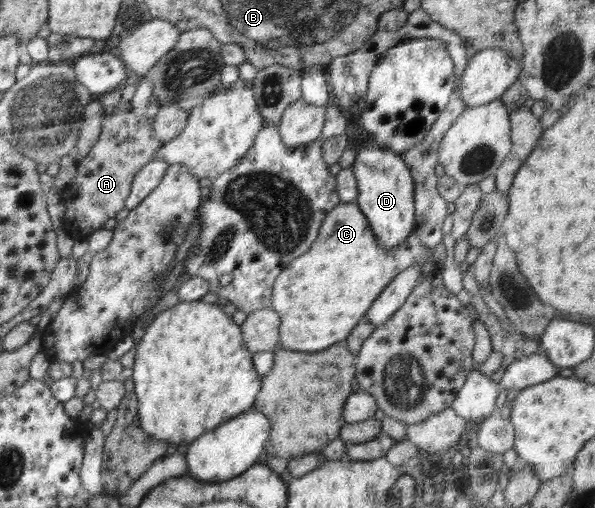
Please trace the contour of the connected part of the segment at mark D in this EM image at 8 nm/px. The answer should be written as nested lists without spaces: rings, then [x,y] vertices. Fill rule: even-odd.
[[[365,142],[359,148],[359,154],[355,158],[353,166],[353,174],[357,179],[357,187],[359,194],[355,203],[361,209],[361,212],[367,217],[369,226],[376,236],[377,241],[384,249],[392,249],[401,242],[405,241],[414,228],[414,203],[415,203],[415,186],[412,174],[409,172],[407,164],[402,160],[402,156],[393,153],[391,150],[382,149],[375,142]]]

